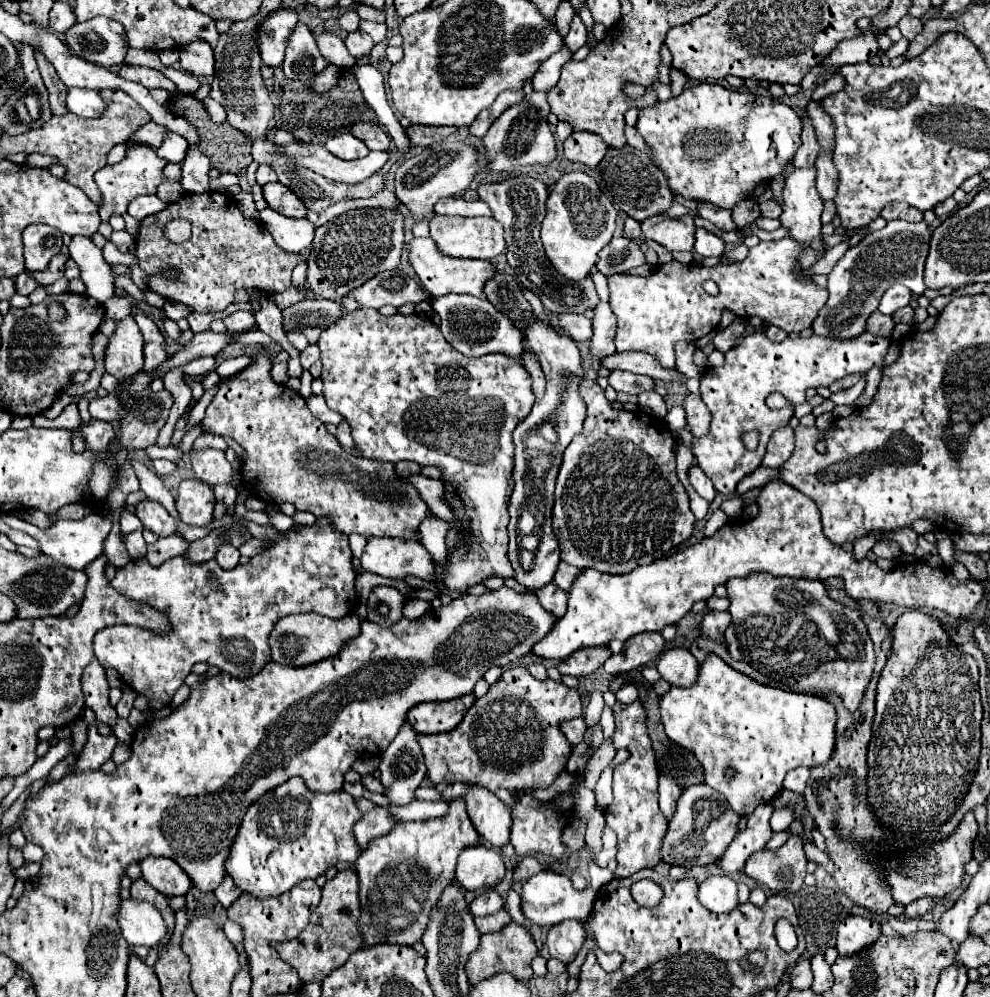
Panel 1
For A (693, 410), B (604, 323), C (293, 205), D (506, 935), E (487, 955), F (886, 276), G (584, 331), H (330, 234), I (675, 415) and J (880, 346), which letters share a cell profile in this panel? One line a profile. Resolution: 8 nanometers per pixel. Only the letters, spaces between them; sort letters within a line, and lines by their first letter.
A
B
C
D E
F
G
H
I
J

